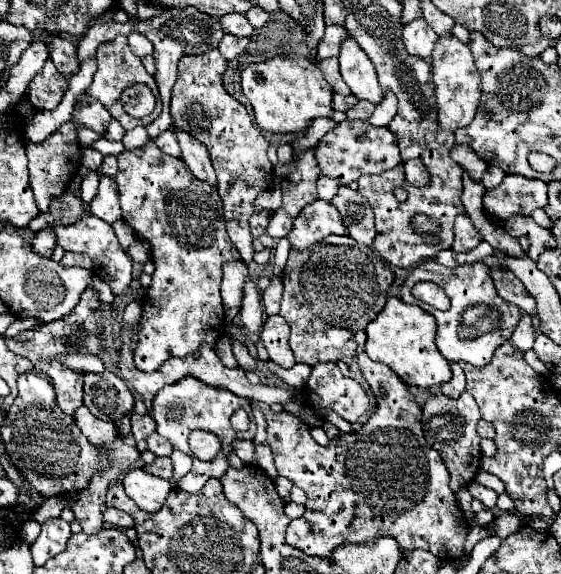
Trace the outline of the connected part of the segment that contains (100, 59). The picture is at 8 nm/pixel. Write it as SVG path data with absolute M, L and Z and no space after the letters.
M116 37L114 41L110 41L110 45L100 45L100 47L98 47L98 55L96 55L96 63L98 63L98 71L96 71L94 83L90 85L90 89L86 91L86 95L92 97L92 99L98 99L98 101L112 113L112 117L114 117L116 121L120 121L120 125L122 125L126 131L128 131L128 129L134 129L134 127L138 127L138 125L150 125L150 123L160 115L160 111L162 111L162 103L160 103L160 101L156 101L154 111L152 111L148 117L144 117L144 119L134 119L134 117L130 117L130 115L125 112L122 103L120 103L120 93L122 93L122 89L124 89L124 87L130 87L130 85L134 85L134 83L144 83L144 85L148 85L148 87L152 89L154 95L158 93L154 77L152 77L150 73L146 73L146 69L144 69L142 63L140 63L140 57L136 57L136 55L130 51L126 37Z

